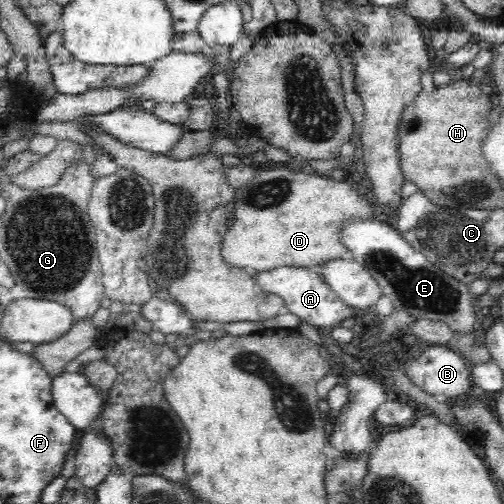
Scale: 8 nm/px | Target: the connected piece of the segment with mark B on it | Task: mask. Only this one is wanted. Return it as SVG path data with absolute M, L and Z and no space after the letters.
M428 345L426 350L420 355L416 362L408 362L407 376L412 378L412 382L416 386L432 396L436 396L438 402L446 402L449 404L466 404L468 401L461 401L460 403L450 403L452 400L464 398L468 392L468 384L471 383L471 371L468 369L468 363L456 351L449 348L447 345Z

